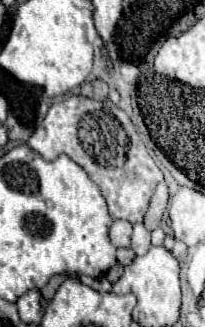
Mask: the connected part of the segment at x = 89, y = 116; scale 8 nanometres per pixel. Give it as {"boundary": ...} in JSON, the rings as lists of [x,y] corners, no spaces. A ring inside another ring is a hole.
{"boundary":[[[70,95],[64,101],[52,103],[44,121],[30,135],[28,147],[48,161],[68,155],[74,163],[78,163],[100,187],[112,219],[140,223],[148,211],[156,185],[164,179],[162,171],[136,133],[130,117],[110,101],[94,101],[82,95]]]}

